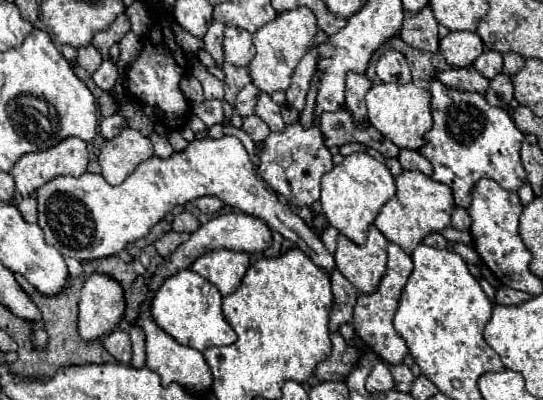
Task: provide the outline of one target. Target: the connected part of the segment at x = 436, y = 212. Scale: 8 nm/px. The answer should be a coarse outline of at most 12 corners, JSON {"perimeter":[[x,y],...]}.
{"perimeter":[[403,170],[377,214],[407,254],[451,222],[453,190]]}

